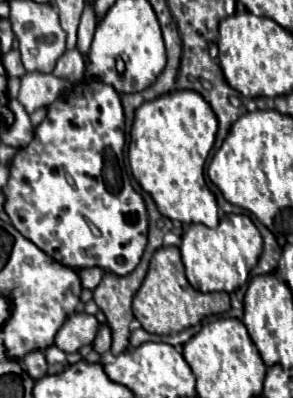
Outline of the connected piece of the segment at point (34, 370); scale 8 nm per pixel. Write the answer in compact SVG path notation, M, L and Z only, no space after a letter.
M40 351L28 353L28 355L24 357L22 365L24 365L26 373L28 373L34 381L38 381L40 377L44 377L44 375L46 375L46 367L48 367L48 365L46 365L46 359L44 359L44 353L40 353Z

